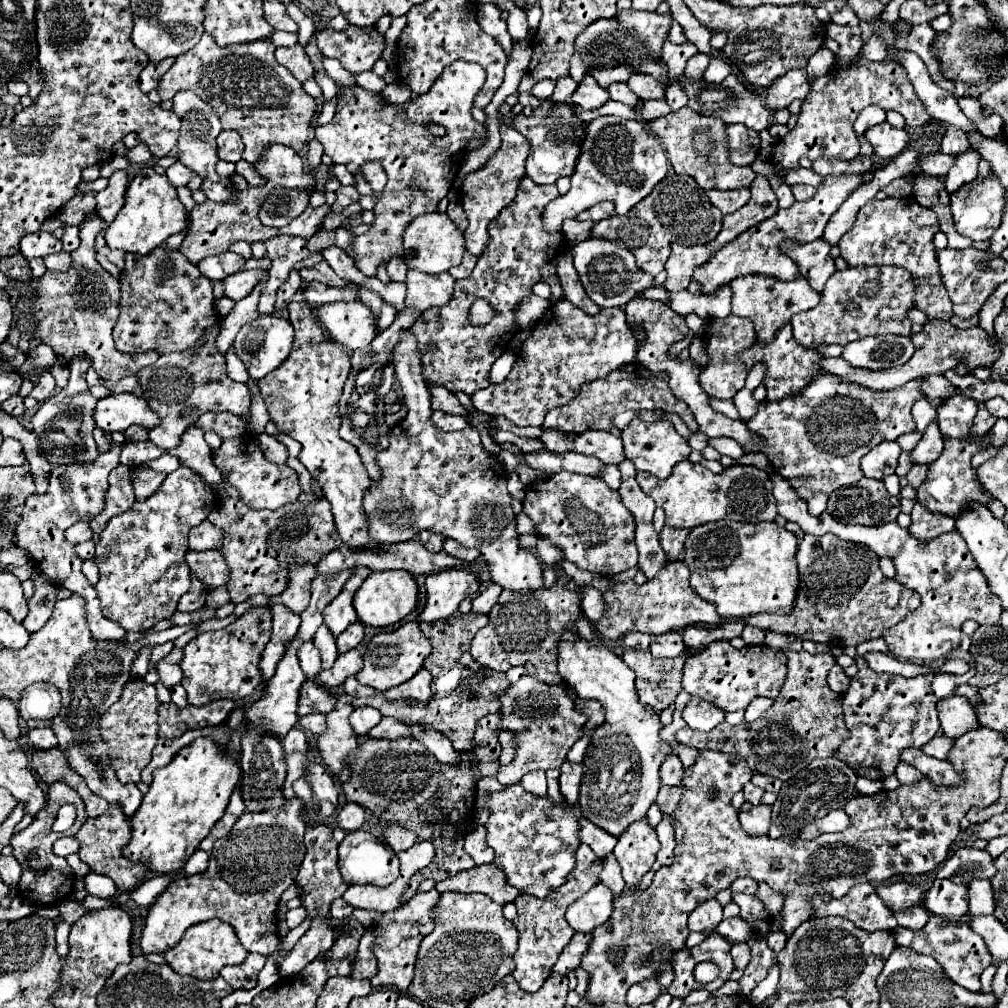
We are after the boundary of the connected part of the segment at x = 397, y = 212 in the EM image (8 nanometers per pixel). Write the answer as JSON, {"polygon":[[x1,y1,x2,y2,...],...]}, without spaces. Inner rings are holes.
{"polygon":[[458,60,444,68,444,74,434,82,430,92,398,106,386,102,376,92,356,86,340,88,336,113,328,124,316,128,316,138,334,164,344,164,356,178,360,194,372,194,370,184,358,172,364,162,378,160,388,174,388,184,374,206,376,216,368,232,362,236,336,232,336,246,354,260,362,274,376,276,378,266,386,266,394,256,404,258,402,234,406,226,420,214,436,212,440,200,448,194,456,180,460,164,466,156,466,144,474,138,486,136,484,124,478,124,470,114,474,96,480,92,484,80,486,72,482,66],[430,122,444,126,448,130,446,136,430,136,426,130,426,124]]}

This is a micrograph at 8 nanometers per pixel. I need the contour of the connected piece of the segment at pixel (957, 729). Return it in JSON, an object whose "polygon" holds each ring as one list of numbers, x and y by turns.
{"polygon":[[952,696,946,698,938,704,938,714,940,714,940,724,942,724,942,732,944,736,956,740,962,734,976,730,978,718,974,708,968,704,968,700,964,696]]}

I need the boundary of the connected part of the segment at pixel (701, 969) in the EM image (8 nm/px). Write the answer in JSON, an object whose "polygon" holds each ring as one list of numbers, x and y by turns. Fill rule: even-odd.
{"polygon":[[704,961,696,966,694,970,694,976,698,982,706,984,706,982,712,982,716,976,718,976,718,966,714,962]]}

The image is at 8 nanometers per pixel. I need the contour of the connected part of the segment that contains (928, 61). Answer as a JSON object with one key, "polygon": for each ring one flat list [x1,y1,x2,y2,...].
{"polygon":[[930,24,912,26,912,30,910,30,908,36,898,36,898,32,894,32,894,36,896,36,896,38,894,38,894,48,906,48,906,50,916,52,916,54,922,58,922,62,926,64,926,68,930,70,934,82,938,82,942,88,946,88,948,92,954,94,954,86,952,86,952,82,940,78,938,62,936,62,936,58,932,56,932,42,934,42,936,32,932,30]]}

